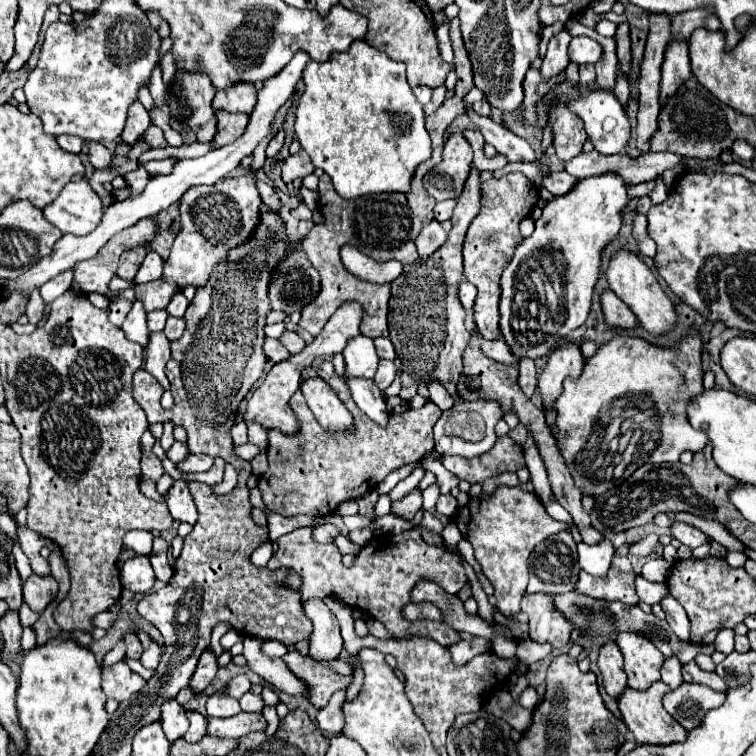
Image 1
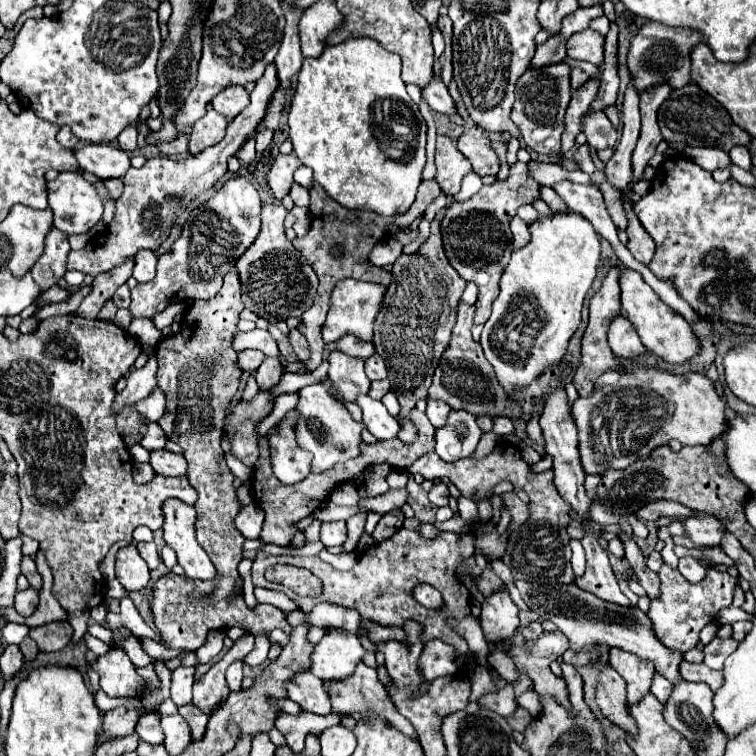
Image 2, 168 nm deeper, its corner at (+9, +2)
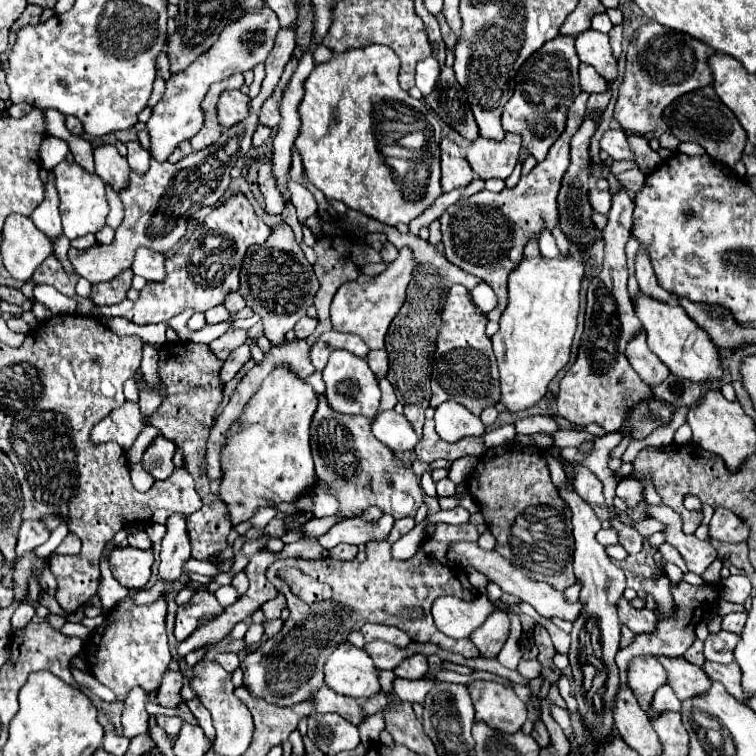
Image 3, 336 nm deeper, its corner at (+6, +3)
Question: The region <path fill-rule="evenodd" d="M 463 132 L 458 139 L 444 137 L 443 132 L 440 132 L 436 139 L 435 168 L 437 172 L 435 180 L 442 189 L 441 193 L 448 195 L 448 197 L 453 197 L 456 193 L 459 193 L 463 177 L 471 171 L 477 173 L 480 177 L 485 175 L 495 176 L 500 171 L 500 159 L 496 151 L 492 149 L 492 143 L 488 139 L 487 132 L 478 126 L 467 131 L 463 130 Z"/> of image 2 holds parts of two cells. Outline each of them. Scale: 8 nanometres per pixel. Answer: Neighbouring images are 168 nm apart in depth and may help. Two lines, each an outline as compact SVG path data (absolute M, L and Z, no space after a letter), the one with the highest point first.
M472 127L464 131L461 136L456 139L458 150L461 151L463 157L472 164L473 172L484 177L485 175L497 175L500 171L500 159L496 151L492 149L492 143L488 139L485 130Z
M440 132L436 139L435 168L437 169L435 180L442 189L443 195L453 197L460 191L460 183L463 177L473 171L470 161L463 157L458 150L457 140L454 137L444 137Z

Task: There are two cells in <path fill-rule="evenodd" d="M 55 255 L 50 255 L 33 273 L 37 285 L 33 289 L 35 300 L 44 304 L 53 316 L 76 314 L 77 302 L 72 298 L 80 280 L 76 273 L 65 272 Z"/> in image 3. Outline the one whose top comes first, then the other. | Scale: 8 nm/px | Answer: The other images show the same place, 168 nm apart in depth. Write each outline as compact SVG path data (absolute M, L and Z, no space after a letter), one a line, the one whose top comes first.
M52 254L40 264L32 278L37 284L51 284L61 294L72 297L76 294L76 286L80 277L76 273L68 274L63 268L61 262Z
M37 284L33 289L35 300L44 304L53 316L76 314L77 302L72 297L61 294L54 286Z

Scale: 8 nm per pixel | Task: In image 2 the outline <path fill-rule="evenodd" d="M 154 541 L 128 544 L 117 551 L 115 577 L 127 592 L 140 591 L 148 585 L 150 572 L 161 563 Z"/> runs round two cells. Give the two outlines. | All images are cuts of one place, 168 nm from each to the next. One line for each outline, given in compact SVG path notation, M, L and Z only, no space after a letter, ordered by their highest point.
M150 541L149 543L135 543L139 555L141 555L142 559L146 561L150 570L156 569L161 563L160 554L154 543L154 541Z
M128 544L117 551L115 577L127 592L140 591L150 581L150 568L139 555L135 544Z

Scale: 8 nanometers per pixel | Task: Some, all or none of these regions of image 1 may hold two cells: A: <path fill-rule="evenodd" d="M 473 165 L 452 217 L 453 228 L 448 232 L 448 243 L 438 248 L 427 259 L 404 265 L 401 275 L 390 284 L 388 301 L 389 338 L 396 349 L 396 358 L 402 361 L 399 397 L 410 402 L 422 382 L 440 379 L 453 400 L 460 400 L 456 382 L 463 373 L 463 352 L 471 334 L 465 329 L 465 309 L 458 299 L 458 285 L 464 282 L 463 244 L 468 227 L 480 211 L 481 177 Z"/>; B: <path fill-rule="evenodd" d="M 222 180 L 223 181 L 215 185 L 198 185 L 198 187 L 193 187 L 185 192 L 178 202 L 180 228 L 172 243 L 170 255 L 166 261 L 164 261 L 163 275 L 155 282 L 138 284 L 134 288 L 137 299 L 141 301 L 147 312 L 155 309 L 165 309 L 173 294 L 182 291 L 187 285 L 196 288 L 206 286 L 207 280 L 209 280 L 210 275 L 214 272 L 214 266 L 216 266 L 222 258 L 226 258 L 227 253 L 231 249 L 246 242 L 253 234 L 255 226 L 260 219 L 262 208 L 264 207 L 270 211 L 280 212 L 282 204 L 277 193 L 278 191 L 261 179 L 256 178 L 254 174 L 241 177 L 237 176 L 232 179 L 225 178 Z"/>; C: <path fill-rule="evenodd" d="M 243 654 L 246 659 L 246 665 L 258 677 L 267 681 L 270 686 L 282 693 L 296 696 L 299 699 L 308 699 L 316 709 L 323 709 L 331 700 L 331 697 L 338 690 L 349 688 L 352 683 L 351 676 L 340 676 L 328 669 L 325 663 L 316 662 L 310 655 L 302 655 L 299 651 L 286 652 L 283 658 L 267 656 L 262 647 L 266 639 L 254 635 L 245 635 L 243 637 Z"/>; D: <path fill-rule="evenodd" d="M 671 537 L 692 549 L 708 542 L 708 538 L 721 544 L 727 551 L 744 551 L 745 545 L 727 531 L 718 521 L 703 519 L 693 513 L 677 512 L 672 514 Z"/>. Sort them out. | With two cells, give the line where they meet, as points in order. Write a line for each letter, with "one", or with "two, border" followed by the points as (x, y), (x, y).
A: one
B: two, border (255, 177), (253, 182), (263, 206)
C: two, border (282, 658), (286, 666), (305, 684), (305, 697)
D: two, border (672, 520), (687, 522), (699, 528), (708, 537)

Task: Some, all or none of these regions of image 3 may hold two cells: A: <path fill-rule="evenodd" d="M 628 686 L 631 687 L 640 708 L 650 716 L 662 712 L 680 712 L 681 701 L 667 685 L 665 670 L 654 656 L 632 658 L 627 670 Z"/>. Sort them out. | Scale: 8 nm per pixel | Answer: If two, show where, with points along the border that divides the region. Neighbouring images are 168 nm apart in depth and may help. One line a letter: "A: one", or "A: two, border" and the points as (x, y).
A: two, border (666, 683), (663, 683), (653, 693), (649, 712)

